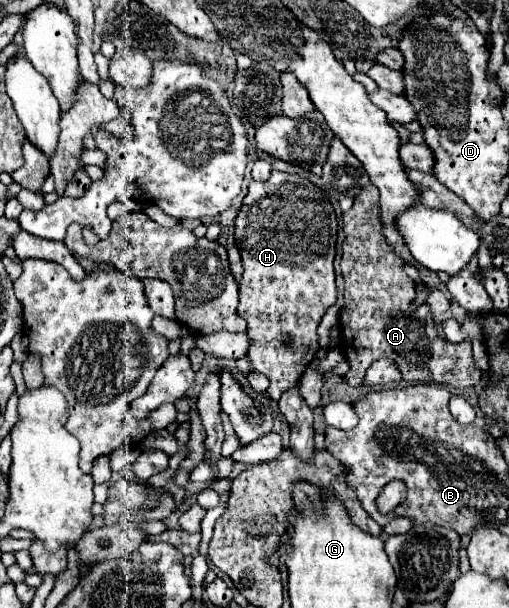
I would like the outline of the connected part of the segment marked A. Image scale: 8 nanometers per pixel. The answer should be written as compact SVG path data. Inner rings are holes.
M367 185L353 201L353 207L343 213L343 231L345 231L345 243L343 243L343 259L341 259L341 271L345 279L345 305L341 309L339 325L343 327L343 333L339 337L339 347L345 351L347 361L351 365L345 379L349 385L357 387L363 385L367 367L381 359L393 359L397 363L397 369L401 371L405 381L429 381L447 385L453 389L467 389L479 383L481 371L473 363L471 355L471 343L449 343L439 337L435 319L427 305L421 305L415 309L411 303L415 299L415 285L413 279L409 279L403 273L403 259L393 251L393 247L387 243L383 235L383 223L381 223L381 207L379 207L379 189L375 185Z

